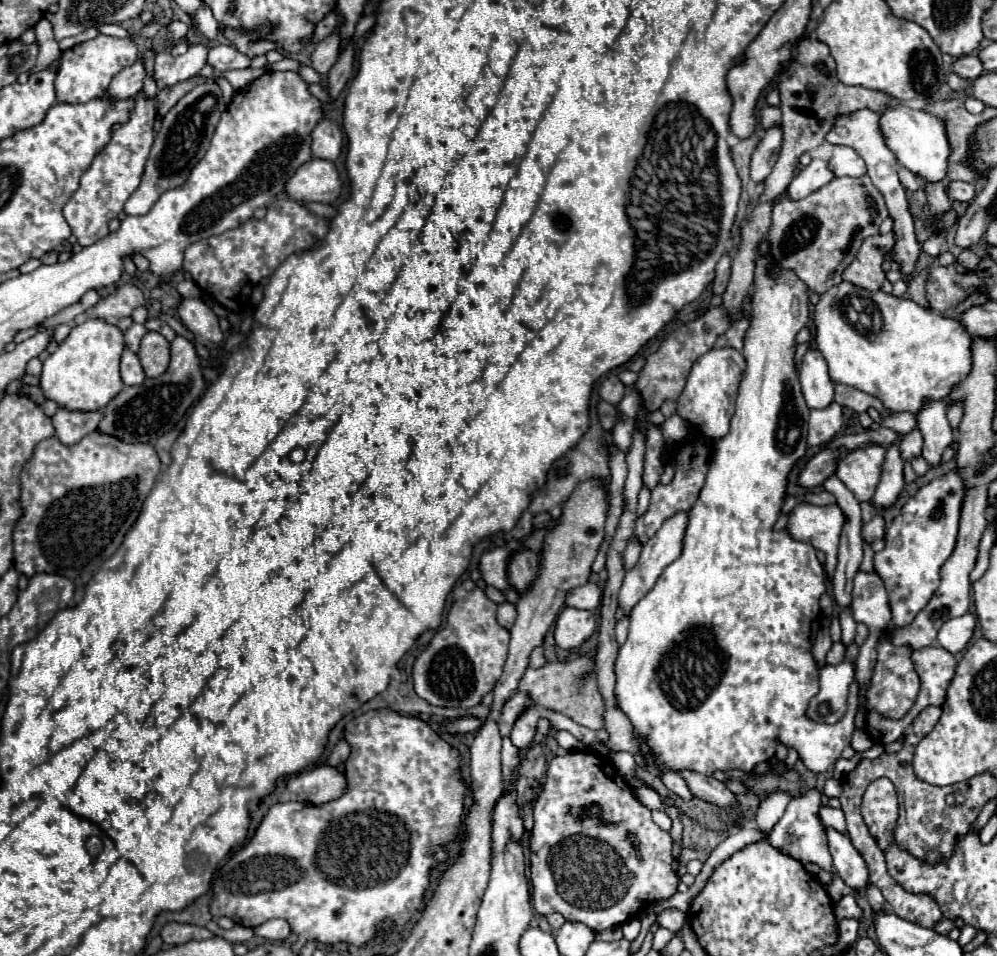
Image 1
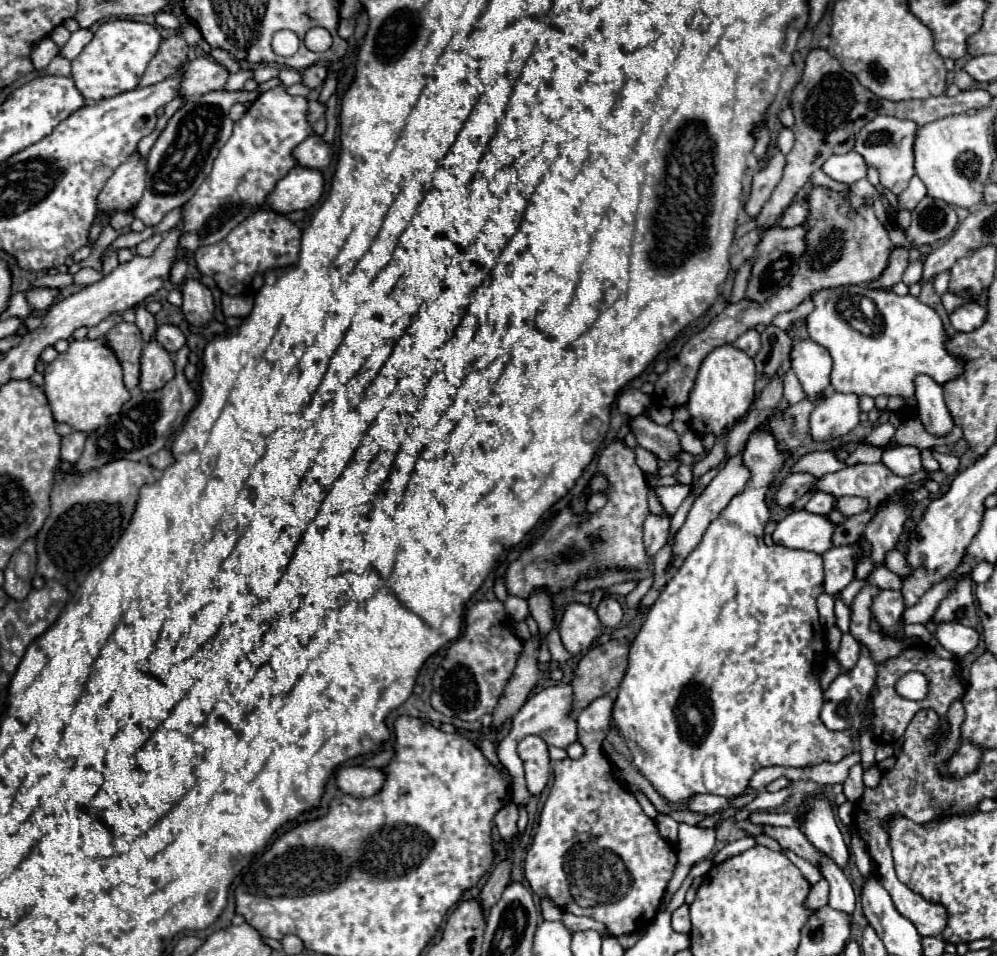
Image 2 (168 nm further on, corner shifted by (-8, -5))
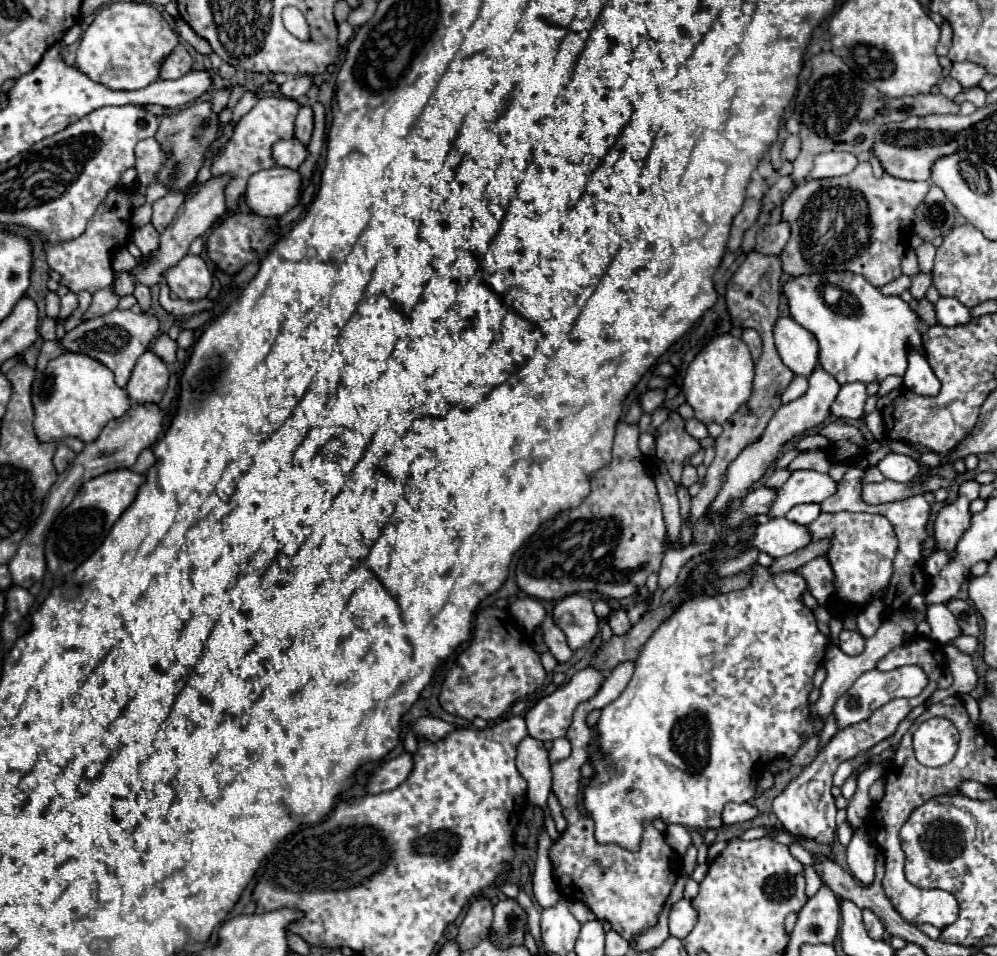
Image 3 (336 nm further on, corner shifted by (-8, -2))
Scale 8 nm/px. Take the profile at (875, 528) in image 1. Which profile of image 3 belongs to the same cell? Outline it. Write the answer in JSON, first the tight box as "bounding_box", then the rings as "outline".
{"bounding_box":[796,557,834,605],"outline":[[[816,557],[814,561],[796,569],[796,573],[806,581],[808,593],[818,601],[818,605],[828,605],[834,597],[834,573],[830,571],[830,563],[826,557]]]}

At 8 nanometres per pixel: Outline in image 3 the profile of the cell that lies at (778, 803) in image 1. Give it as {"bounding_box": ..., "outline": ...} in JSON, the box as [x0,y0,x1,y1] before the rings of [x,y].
{"bounding_box":[806,867,822,897],"outline":[[[806,867],[806,895],[814,897],[820,885],[822,885],[822,879],[818,877],[818,873],[812,867]]]}

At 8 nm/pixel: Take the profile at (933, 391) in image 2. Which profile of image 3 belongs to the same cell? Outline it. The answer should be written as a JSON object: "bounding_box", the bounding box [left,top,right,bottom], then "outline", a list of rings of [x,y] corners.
{"bounding_box":[904,351,940,395],"outline":[[[908,351],[908,369],[904,373],[904,387],[918,395],[938,395],[940,383],[920,351]]]}

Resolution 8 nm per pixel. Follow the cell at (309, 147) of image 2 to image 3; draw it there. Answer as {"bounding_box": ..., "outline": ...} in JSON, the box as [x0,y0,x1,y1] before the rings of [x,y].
{"bounding_box":[272,139,306,169],"outline":[[[298,139],[278,141],[272,145],[272,159],[278,167],[298,169],[300,163],[306,159],[306,145],[298,143]]]}

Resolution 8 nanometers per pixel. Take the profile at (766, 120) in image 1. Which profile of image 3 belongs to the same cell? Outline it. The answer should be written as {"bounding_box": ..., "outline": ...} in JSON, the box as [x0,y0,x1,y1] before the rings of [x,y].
{"bounding_box":[782,135,800,161],"outline":[[[790,135],[782,145],[782,157],[788,161],[794,161],[798,153],[800,153],[800,139],[798,135]]]}

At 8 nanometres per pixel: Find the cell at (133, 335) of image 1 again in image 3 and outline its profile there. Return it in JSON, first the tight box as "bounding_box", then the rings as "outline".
{"bounding_box":[134,281,150,311],"outline":[[[134,281],[134,297],[138,299],[138,305],[146,311],[150,307],[150,287],[142,285],[140,281]]]}

